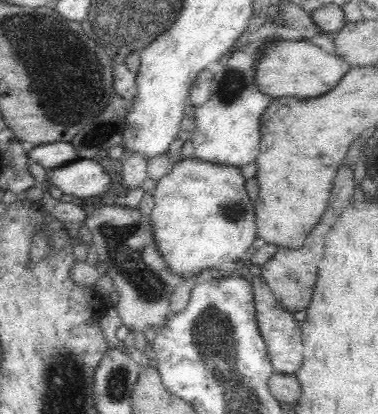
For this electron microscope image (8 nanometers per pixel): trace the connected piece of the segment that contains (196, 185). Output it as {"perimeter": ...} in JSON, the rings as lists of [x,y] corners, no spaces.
{"perimeter":[[[183,160],[178,165],[175,165],[175,168],[169,175],[163,177],[159,182],[157,182],[156,187],[152,191],[155,207],[153,207],[153,212],[150,215],[150,224],[152,229],[152,234],[154,237],[156,250],[159,252],[160,258],[163,260],[163,263],[166,263],[169,272],[179,276],[181,280],[189,280],[194,276],[197,276],[198,273],[202,271],[213,271],[216,274],[221,274],[221,270],[217,270],[221,265],[225,263],[237,263],[239,266],[242,266],[247,260],[247,249],[253,245],[253,239],[258,236],[257,228],[255,224],[255,207],[254,203],[251,203],[247,192],[245,192],[245,179],[241,176],[241,169],[235,167],[227,166],[217,166],[217,164],[209,164],[207,162],[199,162],[197,160]]]}

